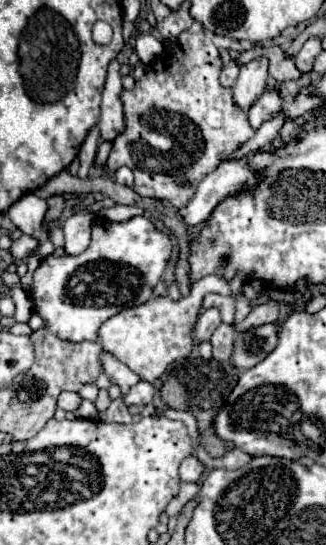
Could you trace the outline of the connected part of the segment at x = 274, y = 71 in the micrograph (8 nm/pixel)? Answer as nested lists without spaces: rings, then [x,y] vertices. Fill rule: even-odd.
[[[272,45],[272,47],[252,47],[244,53],[240,53],[240,57],[236,59],[238,63],[248,63],[252,61],[254,57],[268,57],[270,61],[270,75],[278,81],[278,83],[284,83],[288,79],[300,79],[302,73],[298,71],[296,63],[292,57],[288,57],[278,45]]]

